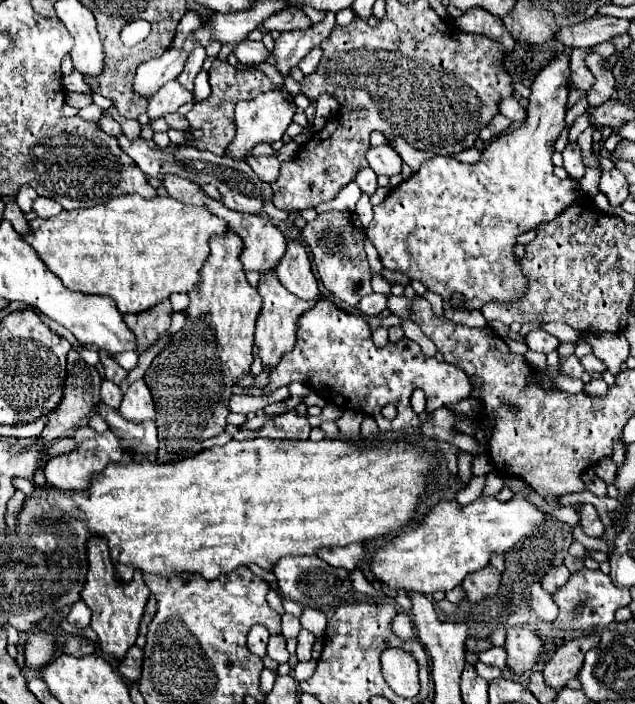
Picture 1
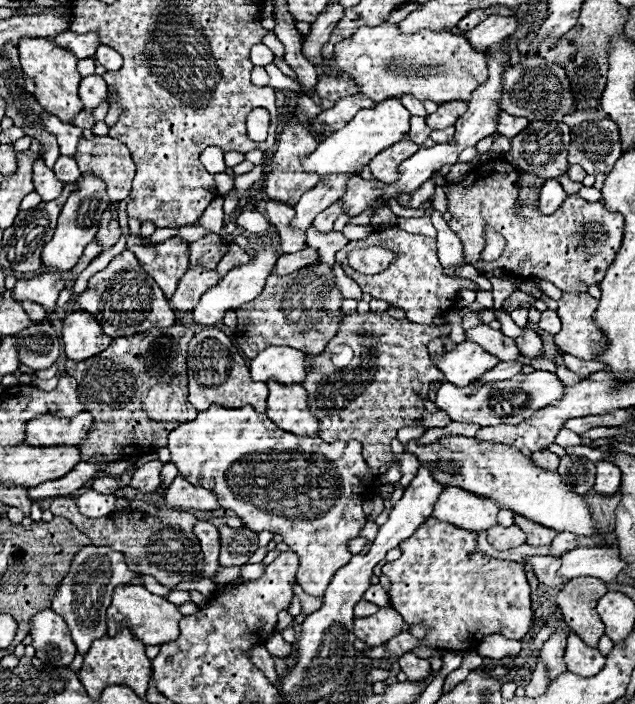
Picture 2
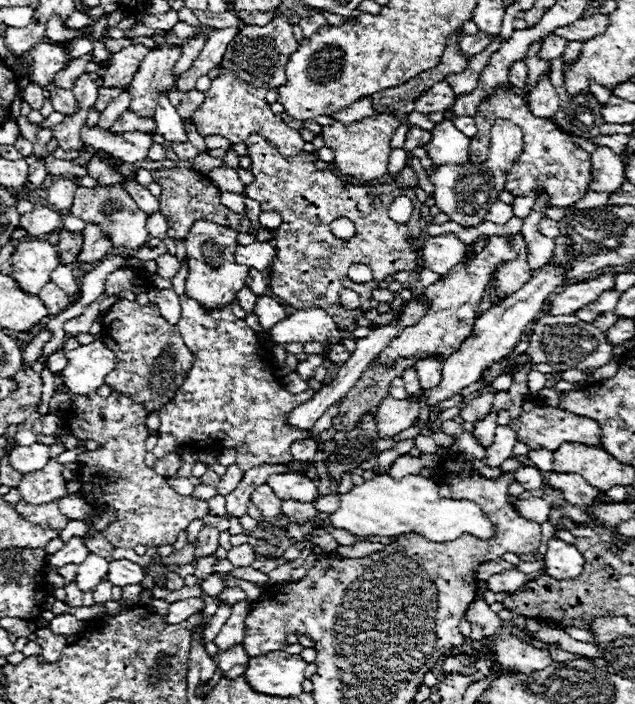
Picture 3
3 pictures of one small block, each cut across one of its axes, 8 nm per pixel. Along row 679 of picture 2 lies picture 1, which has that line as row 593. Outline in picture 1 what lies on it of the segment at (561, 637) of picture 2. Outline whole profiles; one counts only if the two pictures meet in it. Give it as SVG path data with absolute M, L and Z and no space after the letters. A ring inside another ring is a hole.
M556 566L556 568L552 568L552 570L540 580L540 584L542 584L542 588L544 588L548 594L554 594L554 592L558 592L558 590L568 582L568 578L570 578L568 568L566 568L566 566Z

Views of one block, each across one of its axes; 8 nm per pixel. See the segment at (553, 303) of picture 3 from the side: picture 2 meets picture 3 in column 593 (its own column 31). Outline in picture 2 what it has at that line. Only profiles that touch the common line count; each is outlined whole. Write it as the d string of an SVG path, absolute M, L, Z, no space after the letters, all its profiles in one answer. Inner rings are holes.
M42 274L32 280L18 280L12 292L16 302L30 300L52 310L56 306L60 290L64 290L64 280L58 274Z

